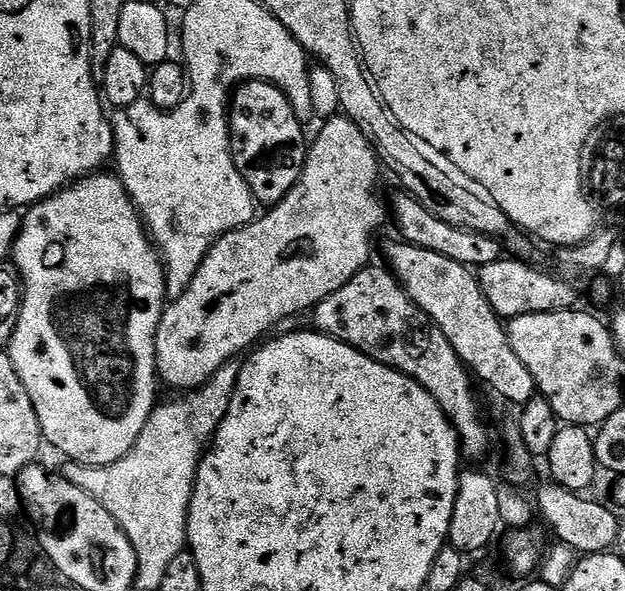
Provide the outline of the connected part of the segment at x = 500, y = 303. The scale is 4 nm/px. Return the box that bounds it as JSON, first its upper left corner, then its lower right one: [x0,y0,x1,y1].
[478,259,577,319]

